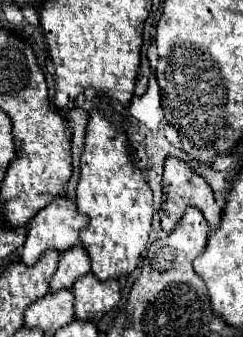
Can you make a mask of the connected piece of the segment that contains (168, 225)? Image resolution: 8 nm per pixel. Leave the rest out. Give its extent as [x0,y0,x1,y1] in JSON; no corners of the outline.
[161,156,221,232]

